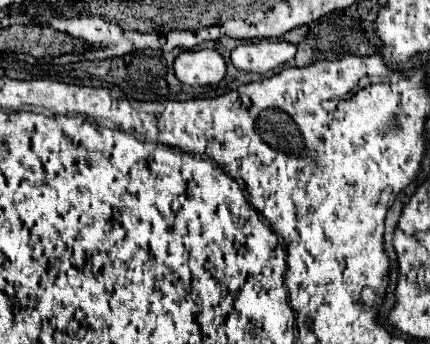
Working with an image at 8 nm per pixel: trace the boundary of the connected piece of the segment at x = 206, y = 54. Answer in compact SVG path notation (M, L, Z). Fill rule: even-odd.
M215 49L183 51L173 69L175 77L185 85L217 85L225 77L225 61Z

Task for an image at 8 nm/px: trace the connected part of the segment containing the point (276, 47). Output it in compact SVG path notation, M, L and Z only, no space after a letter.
M257 41L257 43L245 43L237 45L231 51L231 63L239 71L249 73L267 73L271 69L277 69L291 61L295 57L295 45L287 41Z

